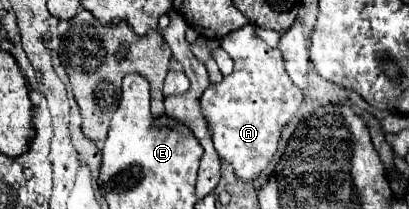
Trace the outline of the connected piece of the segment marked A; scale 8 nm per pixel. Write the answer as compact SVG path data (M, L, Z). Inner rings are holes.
M247 24L241 30L235 30L235 32L227 34L221 40L221 48L233 58L235 70L233 70L231 76L225 76L221 84L213 84L211 88L205 90L205 94L201 98L201 108L203 108L205 118L209 120L217 154L233 164L235 174L239 178L253 180L267 168L269 160L273 158L273 154L277 150L277 140L281 136L281 130L293 118L295 108L299 108L299 104L303 102L303 96L301 96L301 90L289 80L289 76L285 72L281 50L265 44L257 36L253 24Z

